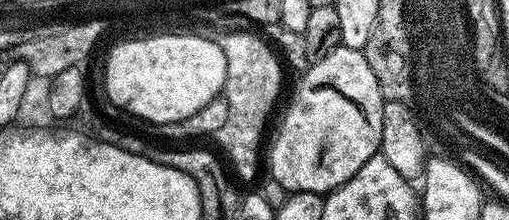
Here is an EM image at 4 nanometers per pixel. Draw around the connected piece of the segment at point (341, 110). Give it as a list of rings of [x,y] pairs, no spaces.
[[[339,46],[333,51],[327,52],[323,58],[310,62],[308,65],[310,67],[306,69],[305,76],[298,81],[297,88],[293,91],[293,100],[290,101],[289,108],[286,109],[285,116],[281,119],[281,128],[278,129],[277,136],[274,137],[273,144],[269,147],[268,174],[275,181],[279,181],[279,185],[283,185],[286,191],[290,193],[294,191],[310,191],[316,195],[321,195],[335,190],[336,187],[343,185],[351,177],[355,177],[355,173],[359,173],[359,169],[363,169],[363,165],[367,165],[367,161],[371,161],[371,157],[378,154],[381,138],[383,137],[385,99],[381,95],[381,84],[377,81],[375,73],[372,72],[364,51]]]

